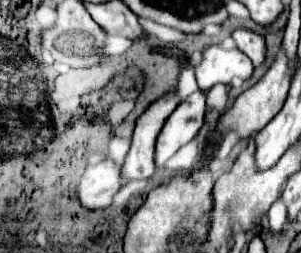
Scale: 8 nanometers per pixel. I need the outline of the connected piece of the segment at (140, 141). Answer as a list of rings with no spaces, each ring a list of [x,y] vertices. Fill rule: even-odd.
[[[167,92],[157,98],[137,120],[133,144],[123,164],[123,180],[149,178],[155,172],[155,140],[167,120],[167,116],[177,108],[179,92]]]

